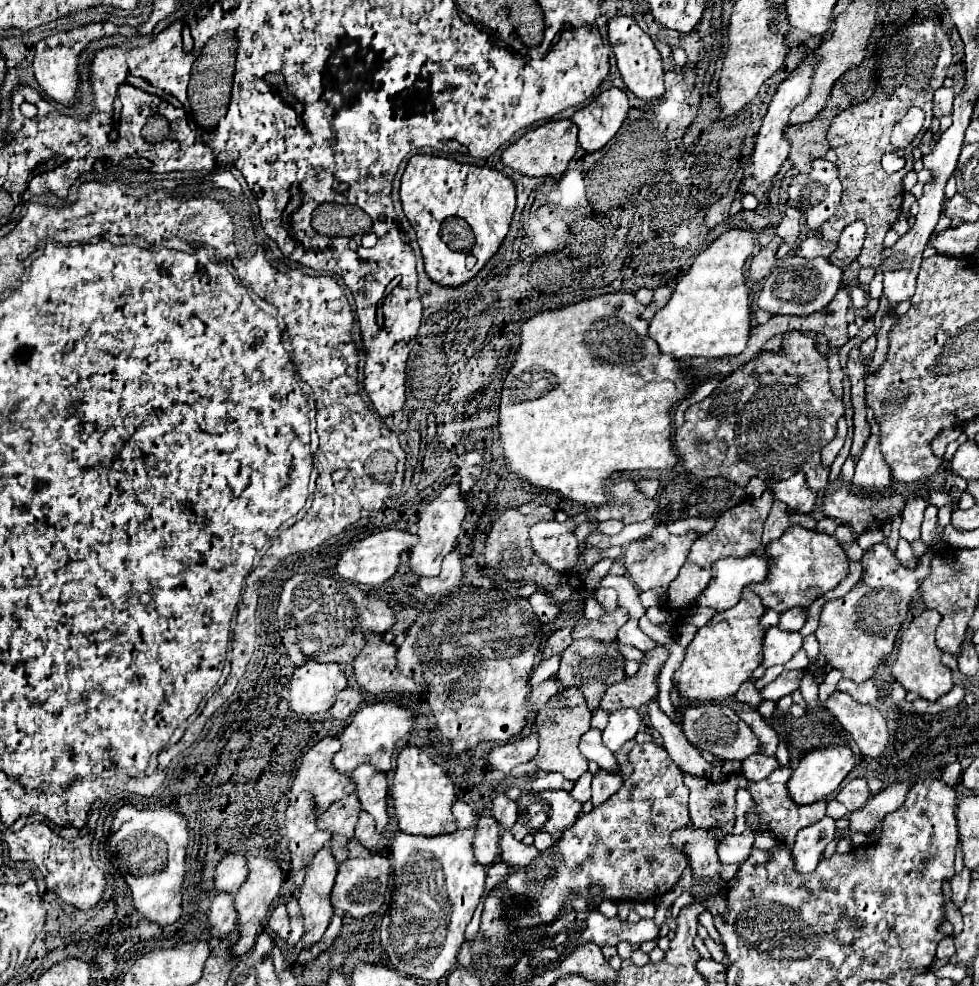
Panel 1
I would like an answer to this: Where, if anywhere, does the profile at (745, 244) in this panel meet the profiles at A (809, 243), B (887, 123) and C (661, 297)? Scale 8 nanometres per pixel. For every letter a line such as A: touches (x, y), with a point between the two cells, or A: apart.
A: apart
B: apart
C: touches (663, 305)

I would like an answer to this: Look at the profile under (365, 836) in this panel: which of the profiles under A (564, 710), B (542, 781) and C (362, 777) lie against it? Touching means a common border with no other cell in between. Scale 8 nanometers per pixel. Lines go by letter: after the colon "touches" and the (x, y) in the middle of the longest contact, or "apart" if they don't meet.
A: apart
B: apart
C: touches (373, 818)

